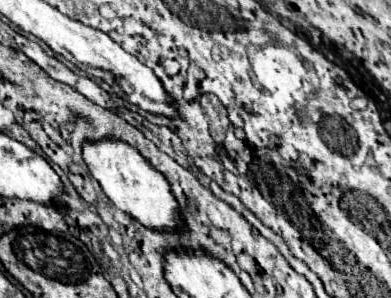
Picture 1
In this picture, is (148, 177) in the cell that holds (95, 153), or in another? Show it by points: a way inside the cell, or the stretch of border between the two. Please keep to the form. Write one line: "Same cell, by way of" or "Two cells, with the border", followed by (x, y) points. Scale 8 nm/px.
Same cell, by way of (119, 158)

